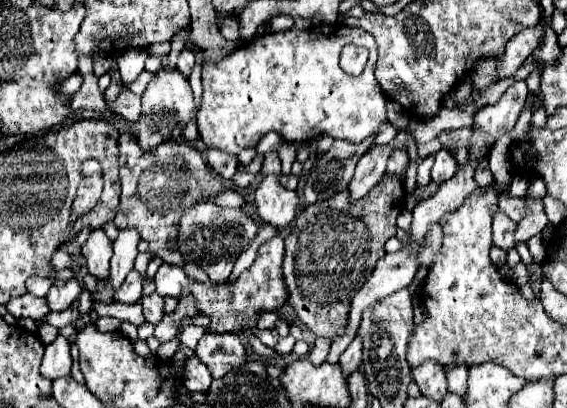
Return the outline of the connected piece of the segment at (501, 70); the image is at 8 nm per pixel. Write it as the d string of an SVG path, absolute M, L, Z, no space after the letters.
M535 25L535 27L529 27L525 31L517 33L509 41L509 47L505 47L505 55L501 55L501 59L497 59L499 61L499 65L497 65L497 81L513 77L515 71L523 65L523 61L539 45L541 37L543 37L543 27L541 25Z

